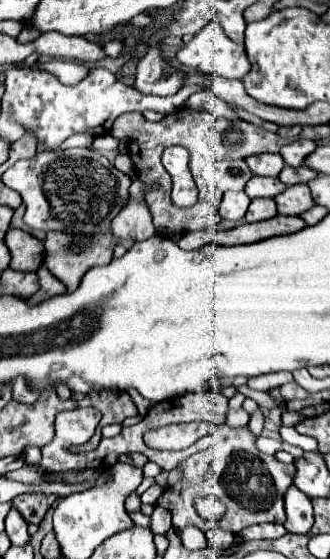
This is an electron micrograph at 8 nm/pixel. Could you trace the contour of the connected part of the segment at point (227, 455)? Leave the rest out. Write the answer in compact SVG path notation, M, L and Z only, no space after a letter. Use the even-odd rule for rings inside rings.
M222 425L216 429L216 443L192 455L190 459L182 461L178 467L182 471L182 477L176 485L168 487L154 507L162 507L172 515L172 525L176 529L184 529L186 525L196 525L202 531L212 529L214 525L222 527L230 533L240 533L242 529L256 525L256 523L284 523L284 493L292 485L294 477L294 465L284 465L276 457L266 455L256 449L256 435L248 427L232 429L228 425ZM200 495L212 495L218 497L226 507L226 517L220 523L206 521L198 517L192 501Z

